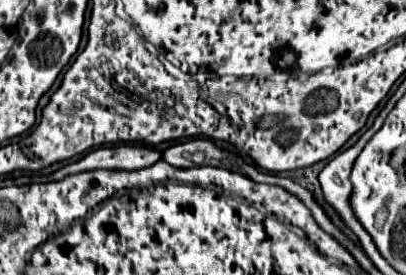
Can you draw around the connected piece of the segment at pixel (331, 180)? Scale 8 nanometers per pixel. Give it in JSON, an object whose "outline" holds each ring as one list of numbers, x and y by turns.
{"outline":[[367,136,357,142,355,146,351,146,349,150,337,154,319,174,319,182,325,194,325,200,341,214,341,218,349,224,351,230,355,230,355,216,353,216,353,208,349,204,349,196,351,196,351,180,349,174,353,170,353,164,359,156,359,152,363,150,363,144,367,142]]}

